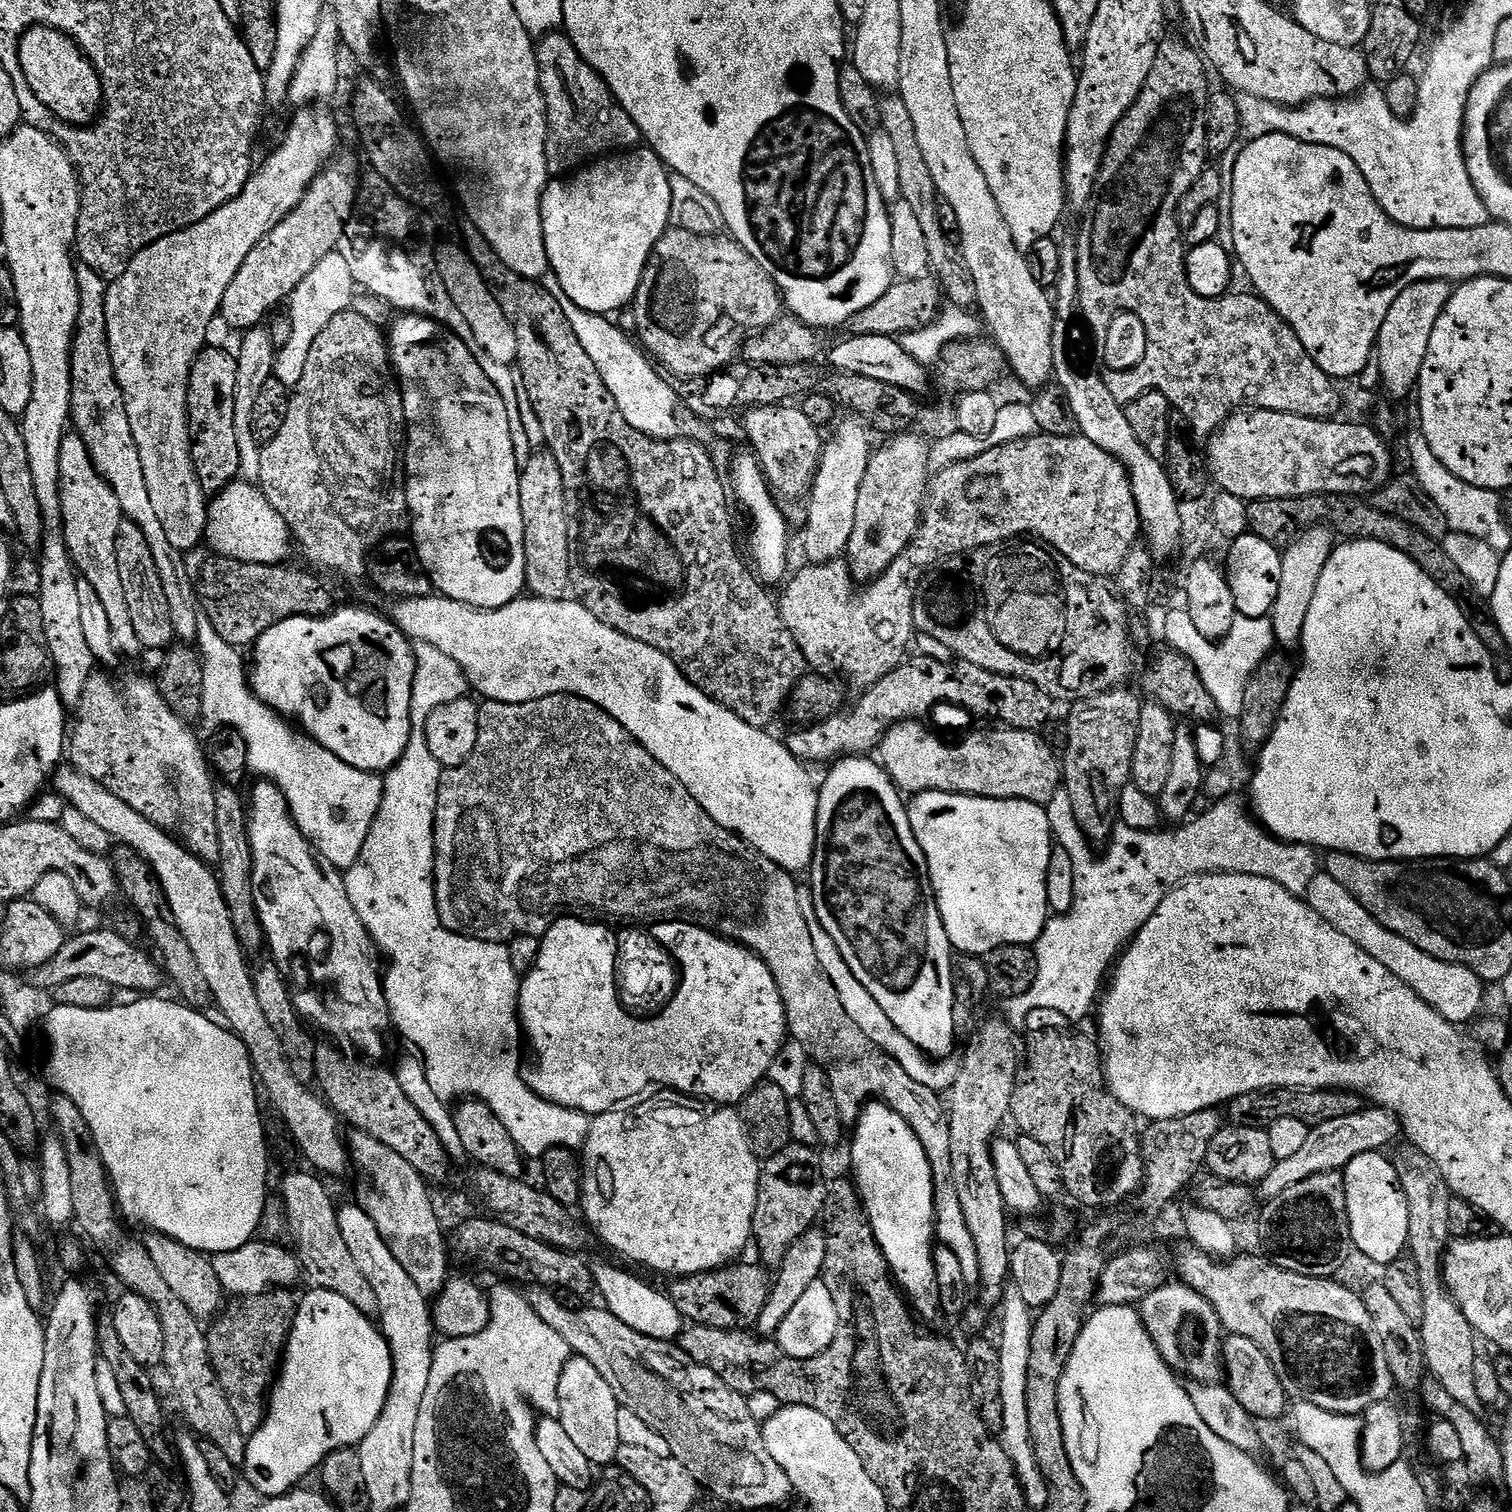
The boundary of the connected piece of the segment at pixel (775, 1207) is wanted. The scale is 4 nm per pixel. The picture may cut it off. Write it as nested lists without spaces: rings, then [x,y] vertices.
[[[791,1143],[763,1161],[756,1213],[752,1219],[752,1235],[754,1248],[756,1244],[760,1251],[759,1259],[765,1265],[780,1265],[790,1246],[794,1246],[794,1242],[798,1242],[798,1238],[806,1235],[808,1229],[821,1219],[829,1181],[824,1180],[824,1168],[820,1165],[818,1152],[815,1147]]]

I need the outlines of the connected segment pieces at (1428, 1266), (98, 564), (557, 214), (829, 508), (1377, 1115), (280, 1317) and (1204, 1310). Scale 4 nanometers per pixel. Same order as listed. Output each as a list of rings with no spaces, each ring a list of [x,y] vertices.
[[[1411,1146],[1405,1149],[1400,1157],[1395,1157],[1394,1163],[1410,1210],[1407,1251],[1418,1266],[1418,1279],[1422,1281],[1422,1318],[1418,1327],[1424,1347],[1424,1362],[1431,1379],[1439,1380],[1446,1394],[1454,1398],[1454,1402],[1462,1402],[1466,1410],[1479,1413],[1482,1403],[1478,1398],[1477,1387],[1474,1386],[1478,1337],[1470,1322],[1466,1322],[1466,1314],[1462,1314],[1458,1302],[1449,1294],[1444,1284],[1444,1254],[1452,1236],[1450,1202],[1454,1197],[1442,1174],[1434,1166],[1434,1162],[1426,1158],[1426,1154]]]
[[[75,434],[65,436],[60,455],[60,501],[64,515],[64,541],[77,573],[94,586],[98,598],[102,598],[102,606],[106,609],[106,618],[110,618],[110,626],[114,630],[117,649],[128,656],[141,655],[140,639],[134,634],[134,622],[130,622],[130,606],[126,606],[126,589],[122,586],[122,574],[118,574],[118,554],[116,539],[120,523],[126,519],[122,506],[118,502],[118,494],[108,485],[108,479],[94,466],[90,454],[86,450],[86,442]]]
[[[637,146],[619,154],[609,154],[603,158],[597,158],[587,166],[565,175],[563,178],[549,179],[548,185],[544,187],[544,193],[542,194],[542,230],[546,238],[548,266],[551,275],[553,277],[556,275],[554,277],[555,283],[560,284],[562,290],[566,290],[566,294],[569,296],[570,302],[574,302],[574,306],[582,306],[582,310],[603,316],[627,309],[635,301],[636,291],[642,282],[642,274],[646,270],[650,254],[654,250],[658,238],[662,238],[662,234],[668,231],[670,221],[673,219],[672,191],[670,190],[670,182],[668,181],[669,175],[669,169],[666,167],[664,161],[661,160],[658,153],[652,151],[647,146]]]
[[[856,414],[845,417],[835,425],[836,433],[827,437],[816,481],[806,497],[808,517],[804,520],[803,559],[810,564],[825,564],[841,559],[847,553],[850,534],[854,534],[858,490],[862,486],[862,478],[866,478],[866,466],[874,451],[869,421]]]
[[[1370,1106],[1361,1108],[1345,1118],[1334,1118],[1334,1122],[1322,1122],[1309,1131],[1302,1150],[1291,1158],[1278,1160],[1270,1170],[1266,1179],[1258,1185],[1258,1196],[1267,1202],[1278,1198],[1282,1190],[1290,1190],[1290,1186],[1298,1186],[1298,1182],[1306,1182],[1306,1178],[1314,1178],[1314,1174],[1338,1172],[1344,1169],[1358,1154],[1372,1153],[1387,1149],[1401,1133],[1400,1121],[1392,1112]]]
[[[273,1290],[261,1296],[233,1299],[206,1332],[212,1369],[230,1402],[230,1410],[234,1410],[234,1418],[238,1418],[238,1430],[246,1438],[264,1423],[266,1401],[277,1379],[296,1317],[298,1300],[292,1294],[288,1290]]]
[[[1183,1282],[1163,1284],[1141,1300],[1138,1311],[1160,1357],[1181,1377],[1198,1384],[1215,1384],[1222,1376],[1222,1345],[1226,1339],[1214,1306]]]

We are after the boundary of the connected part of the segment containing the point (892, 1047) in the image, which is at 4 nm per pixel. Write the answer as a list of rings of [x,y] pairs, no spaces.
[[[798,887],[798,906],[802,906],[806,926],[810,926],[810,938],[814,938],[814,954],[818,954],[818,962],[822,970],[830,978],[830,982],[834,982],[834,990],[838,990],[838,998],[842,998],[842,1006],[846,1006],[846,1014],[850,1014],[850,1018],[858,1022],[858,1030],[862,1030],[862,1034],[866,1034],[866,1038],[870,1038],[870,1042],[874,1042],[874,1046],[885,1056],[894,1058],[894,1062],[898,1062],[898,1066],[902,1066],[902,1070],[906,1070],[906,1074],[910,1074],[914,1082],[922,1082],[922,1086],[930,1086],[930,1090],[934,1090],[937,1094],[947,1093],[956,1080],[957,1061],[952,1058],[937,1060],[926,1058],[924,1053],[914,1046],[914,1042],[910,1042],[910,1038],[906,1038],[906,1034],[902,1034],[902,1030],[898,1030],[898,1026],[894,1026],[894,1022],[886,1018],[886,1010],[882,1010],[882,1006],[874,1002],[870,990],[866,990],[866,986],[862,986],[858,978],[854,978],[850,966],[846,966],[846,958],[842,958],[842,950],[838,950],[834,938],[826,934],[822,922],[818,922],[818,910],[814,910],[811,887]]]

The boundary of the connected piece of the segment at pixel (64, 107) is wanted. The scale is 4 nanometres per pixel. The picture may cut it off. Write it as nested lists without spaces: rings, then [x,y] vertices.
[[[33,24],[20,40],[20,65],[33,97],[66,124],[88,126],[101,115],[104,87],[96,67],[71,36],[57,28]]]

